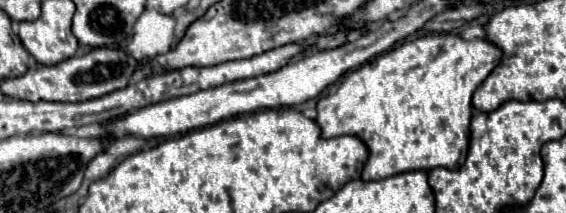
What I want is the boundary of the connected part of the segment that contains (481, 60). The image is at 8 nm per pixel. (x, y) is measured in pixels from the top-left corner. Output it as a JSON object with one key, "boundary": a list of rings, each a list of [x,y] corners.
{"boundary":[[[430,33],[430,35],[422,35],[418,39],[412,41],[404,41],[400,45],[396,45],[392,51],[386,51],[382,55],[378,55],[376,59],[364,63],[362,67],[346,73],[346,77],[342,79],[340,87],[336,93],[326,95],[318,101],[318,117],[316,123],[322,129],[322,137],[340,137],[340,135],[358,135],[370,149],[370,157],[368,163],[364,165],[364,173],[362,179],[370,181],[370,179],[384,179],[384,177],[392,177],[396,173],[404,173],[404,171],[414,171],[414,169],[422,169],[422,171],[430,171],[434,167],[448,167],[448,169],[456,169],[460,167],[460,163],[464,163],[464,155],[468,155],[468,127],[472,121],[472,95],[474,91],[484,83],[484,79],[492,73],[494,67],[498,67],[502,59],[502,51],[500,47],[496,47],[490,39],[464,39],[460,33]]]}

